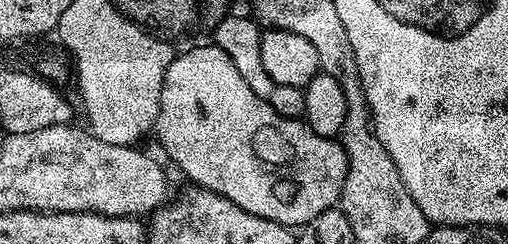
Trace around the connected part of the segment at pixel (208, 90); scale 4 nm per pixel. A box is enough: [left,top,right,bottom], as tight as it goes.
[154,44,350,228]

